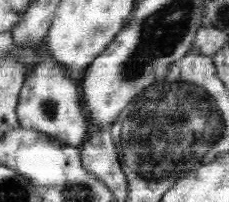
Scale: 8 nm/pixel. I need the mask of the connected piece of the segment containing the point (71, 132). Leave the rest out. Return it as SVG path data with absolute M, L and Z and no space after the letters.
M53 60L40 62L32 69L19 93L16 113L20 127L45 133L62 144L80 147L92 132L78 83Z

